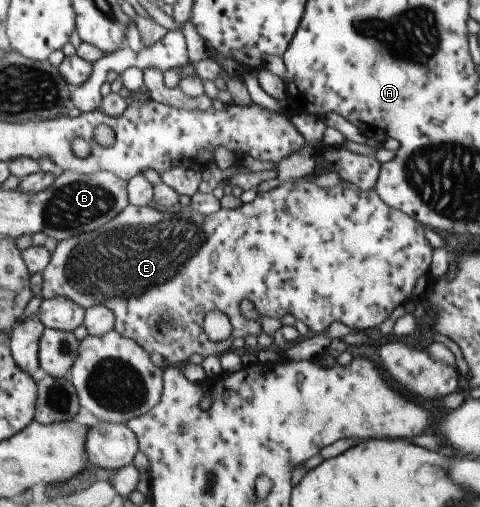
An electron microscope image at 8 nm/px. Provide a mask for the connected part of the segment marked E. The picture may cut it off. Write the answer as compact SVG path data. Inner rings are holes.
M309 180L279 183L279 186L273 188L271 192L258 191L252 202L241 203L238 208L233 208L233 210L220 208L215 214L209 214L209 216L203 216L203 214L195 212L189 206L179 213L168 214L167 212L158 212L148 205L136 207L132 204L127 204L115 218L112 218L98 229L58 241L55 245L55 250L50 253L47 266L40 272L42 278L41 298L42 300L53 297L70 298L83 309L99 305L109 308L115 318L113 329L117 334L123 334L125 338L131 338L135 344L139 344L149 355L153 354L153 352L160 354L170 366L179 366L183 362L188 362L191 354L199 354L203 359L211 355L219 356L232 350L232 342L235 338L252 341L257 337L262 332L261 326L257 319L248 320L241 315L239 311L239 302L241 300L249 300L259 316L280 319L284 314L291 314L295 320L303 322L307 326L309 333L313 335L325 332L331 322L341 322L351 330L369 334L381 322L384 322L397 306L402 306L410 301L415 280L424 274L428 275L432 248L425 239L423 229L422 224L419 224L414 218L409 218L404 212L383 204L379 200L379 196L375 194L375 190L357 190L357 188L345 186L343 182L327 188L319 187L313 182L309 182ZM213 311L225 314L232 326L229 338L225 338L223 342L209 340L205 336L203 328L201 328L206 314Z

